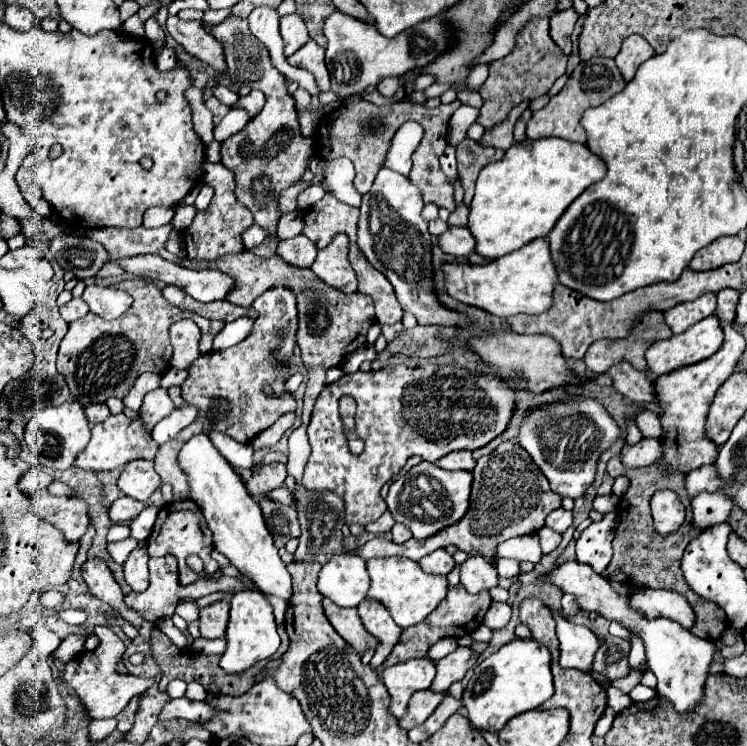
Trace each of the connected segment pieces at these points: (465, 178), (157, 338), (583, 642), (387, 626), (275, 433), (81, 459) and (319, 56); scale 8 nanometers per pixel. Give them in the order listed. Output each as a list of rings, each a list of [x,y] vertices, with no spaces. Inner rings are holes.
[[[465,141],[457,149],[457,167],[459,167],[459,179],[465,189],[465,205],[471,205],[475,181],[479,171],[489,163],[499,161],[505,152],[500,149],[483,147],[477,141]]]
[[[127,279],[121,283],[113,283],[111,287],[127,291],[133,297],[133,305],[113,321],[105,321],[95,313],[87,313],[85,317],[73,321],[69,325],[67,335],[61,341],[57,355],[57,371],[65,377],[71,395],[79,399],[81,405],[103,403],[107,397],[123,399],[135,379],[143,373],[163,373],[171,365],[171,345],[167,329],[171,323],[181,319],[193,319],[203,337],[201,337],[201,353],[211,351],[211,343],[215,335],[225,327],[225,321],[211,321],[195,313],[177,313],[169,301],[161,297],[161,289],[155,287],[147,279]]]
[[[552,611],[556,621],[556,636],[561,643],[561,667],[573,667],[595,677],[603,687],[609,687],[611,681],[601,673],[591,669],[593,657],[599,649],[599,637],[585,625],[575,625]]]
[[[375,599],[361,601],[357,609],[359,609],[359,617],[363,619],[363,625],[367,627],[367,631],[371,631],[371,635],[375,635],[379,639],[379,647],[369,663],[371,669],[377,669],[385,661],[385,657],[391,653],[393,645],[397,643],[397,639],[401,635],[401,629],[391,619],[387,607],[379,605],[379,601],[375,601]]]
[[[295,412],[285,413],[277,423],[273,423],[273,425],[271,425],[269,429],[265,429],[259,437],[255,437],[255,441],[251,441],[251,447],[253,447],[253,449],[273,447],[273,445],[283,437],[283,433],[285,433],[289,427],[292,427],[295,418]]]
[[[117,413],[117,415],[109,415],[105,421],[101,421],[93,427],[91,441],[77,455],[75,465],[81,469],[89,469],[89,471],[111,471],[111,469],[123,467],[135,459],[153,459],[155,453],[157,453],[157,443],[147,433],[143,419],[141,417],[129,419],[125,413]]]
[[[309,39],[303,49],[297,49],[289,59],[287,59],[293,67],[301,67],[313,73],[317,85],[321,91],[329,91],[331,81],[329,81],[329,71],[325,65],[325,49],[319,47],[313,39]]]

